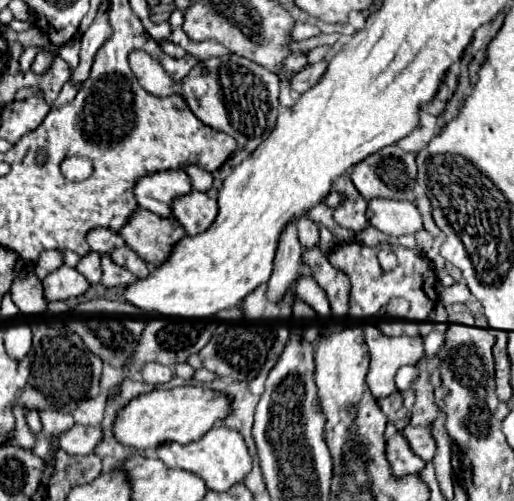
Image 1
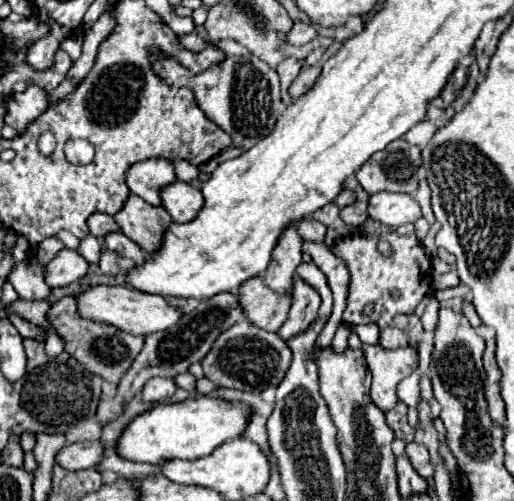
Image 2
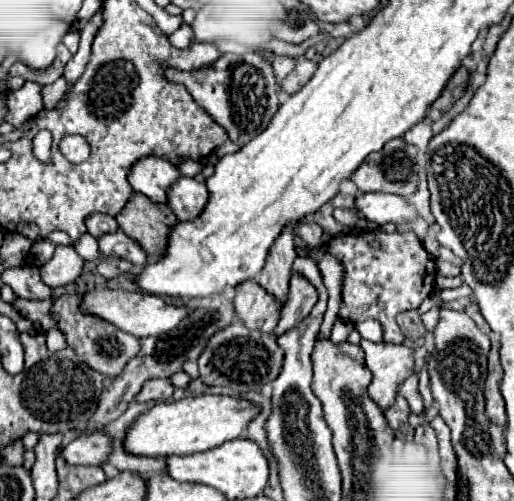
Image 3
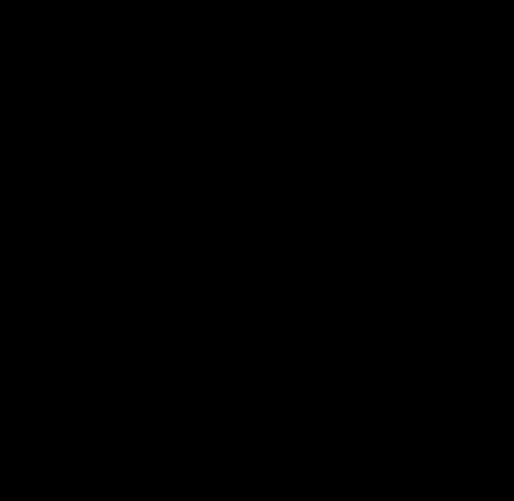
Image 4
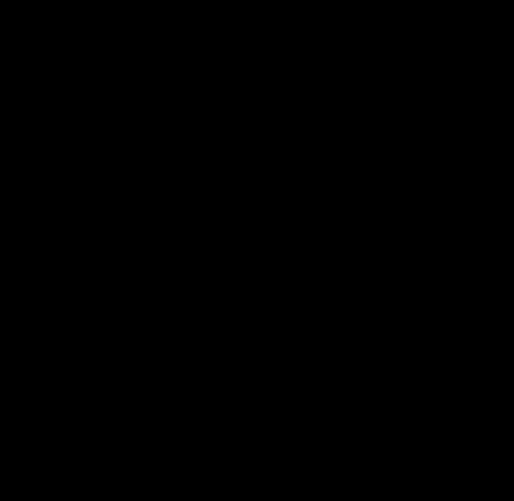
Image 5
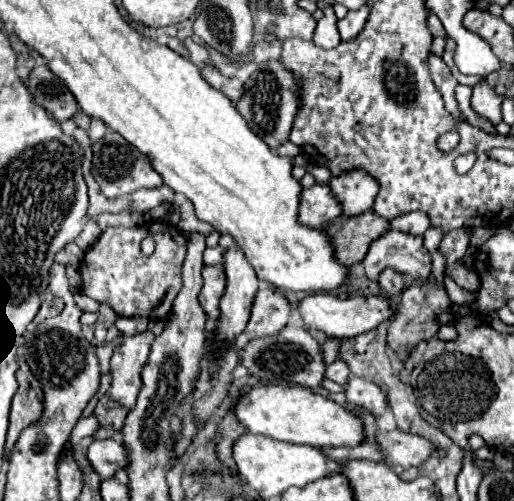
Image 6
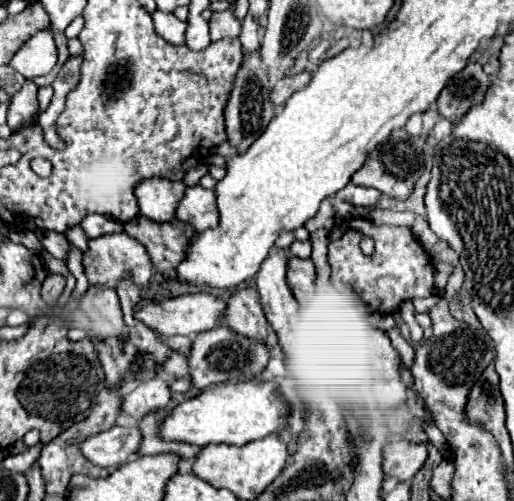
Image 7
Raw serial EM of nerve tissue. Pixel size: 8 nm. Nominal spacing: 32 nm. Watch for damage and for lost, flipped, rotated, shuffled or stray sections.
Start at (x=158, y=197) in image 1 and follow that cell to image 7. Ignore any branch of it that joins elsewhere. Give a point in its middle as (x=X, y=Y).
(x=158, y=199)

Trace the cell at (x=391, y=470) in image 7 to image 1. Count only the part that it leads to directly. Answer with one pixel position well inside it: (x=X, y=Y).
(x=421, y=437)

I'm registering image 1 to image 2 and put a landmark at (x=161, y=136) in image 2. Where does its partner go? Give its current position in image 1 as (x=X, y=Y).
(x=166, y=148)

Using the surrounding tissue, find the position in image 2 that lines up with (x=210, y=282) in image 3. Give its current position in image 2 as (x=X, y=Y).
(x=212, y=282)

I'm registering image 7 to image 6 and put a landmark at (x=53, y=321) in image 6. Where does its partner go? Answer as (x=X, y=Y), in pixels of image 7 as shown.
(x=461, y=325)

